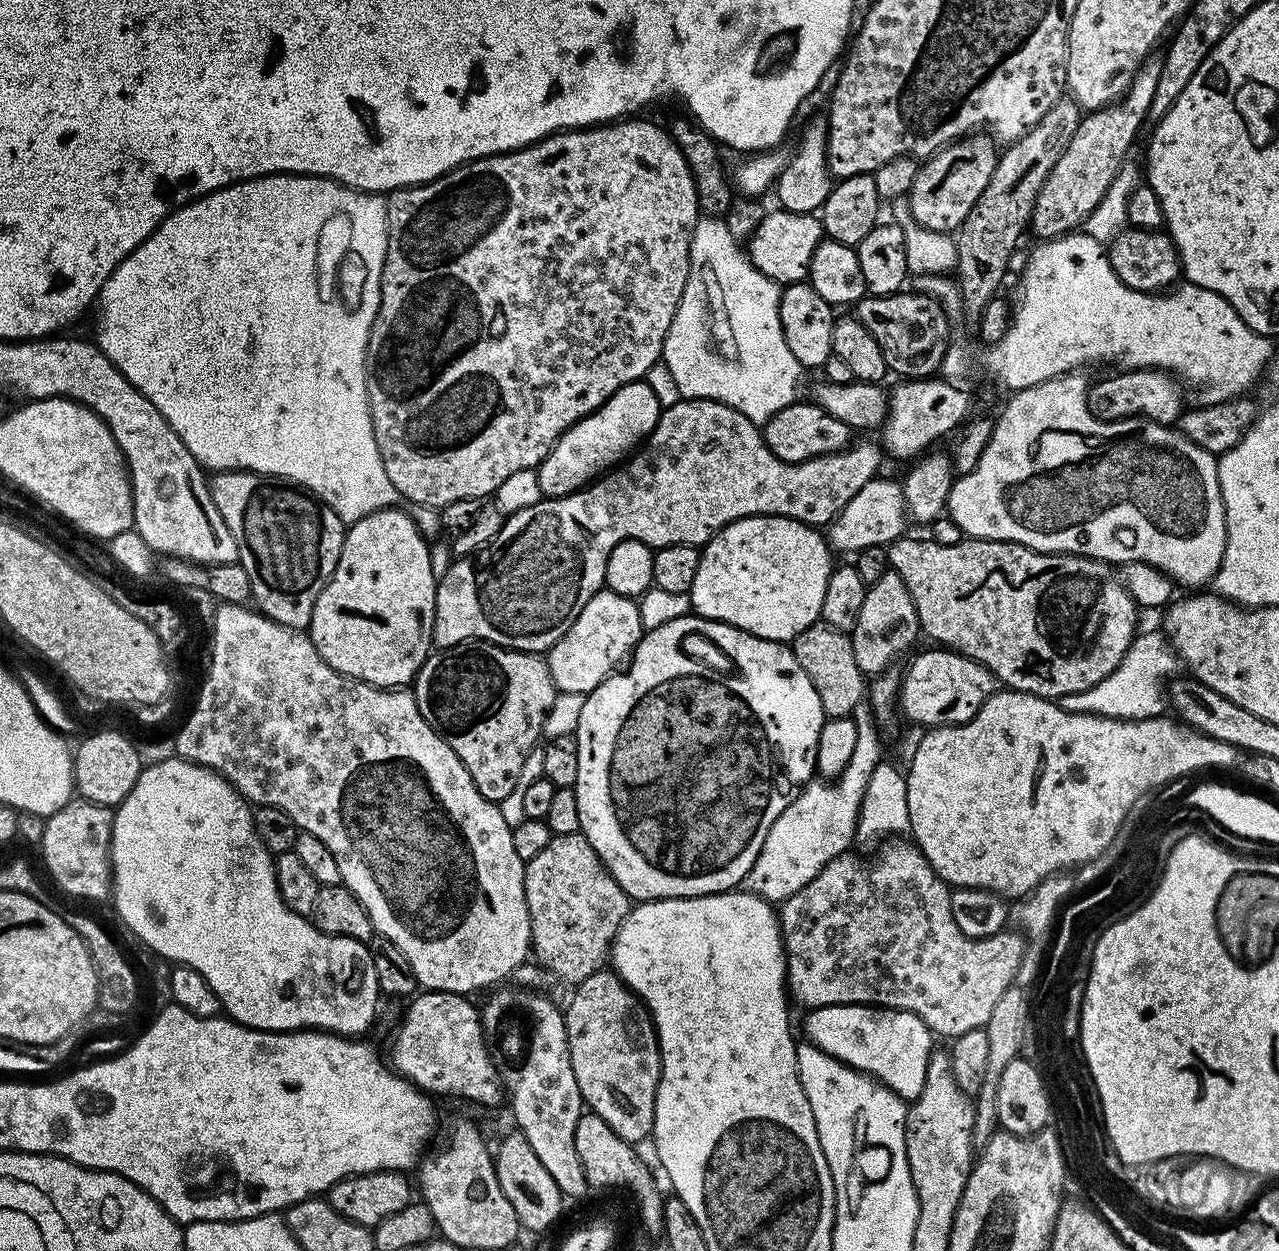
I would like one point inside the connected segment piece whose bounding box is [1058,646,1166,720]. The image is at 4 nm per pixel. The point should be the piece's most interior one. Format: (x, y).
(1118, 696)

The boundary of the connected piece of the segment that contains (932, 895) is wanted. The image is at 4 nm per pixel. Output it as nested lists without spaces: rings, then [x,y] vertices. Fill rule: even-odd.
[[[896,838],[893,844],[881,843],[876,852],[876,861],[867,864],[860,856],[855,856],[855,851],[849,850],[842,855],[834,857],[823,870],[821,870],[798,894],[790,894],[779,905],[780,932],[784,936],[784,957],[788,959],[787,989],[791,999],[800,1004],[805,1004],[805,1009],[825,1008],[835,1004],[866,1004],[882,1008],[897,1008],[900,1012],[912,1012],[937,1037],[948,1036],[955,1038],[966,1034],[966,1030],[985,1027],[990,1021],[990,1014],[1007,988],[1013,987],[1014,981],[1020,975],[1020,963],[1024,961],[1026,940],[1019,931],[1005,930],[987,936],[981,940],[969,940],[962,930],[958,930],[958,922],[954,922],[954,913],[950,910],[950,898],[953,889],[930,866],[930,862],[920,853],[920,849],[908,838]]]

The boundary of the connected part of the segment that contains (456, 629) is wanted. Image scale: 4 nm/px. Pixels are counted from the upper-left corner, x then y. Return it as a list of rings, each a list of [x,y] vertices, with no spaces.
[[[681,398],[676,404],[661,411],[656,428],[648,435],[647,440],[643,441],[639,451],[623,466],[609,471],[603,478],[593,480],[587,488],[582,488],[579,492],[566,494],[565,496],[541,498],[534,506],[526,506],[526,510],[518,510],[511,513],[505,519],[500,533],[491,542],[485,544],[480,551],[472,553],[471,556],[461,556],[453,559],[451,561],[453,564],[445,572],[442,572],[436,586],[436,613],[434,614],[434,626],[432,627],[432,643],[437,649],[443,650],[453,648],[455,644],[487,640],[489,644],[497,644],[503,648],[513,648],[519,652],[547,653],[548,649],[553,648],[567,634],[570,626],[574,626],[574,622],[578,618],[578,614],[582,614],[586,602],[590,602],[590,598],[594,598],[594,594],[605,587],[604,575],[606,574],[606,562],[610,558],[610,550],[614,550],[614,546],[618,546],[618,542],[623,540],[641,540],[653,550],[674,546],[675,544],[703,546],[721,528],[725,528],[728,524],[733,524],[735,520],[741,520],[743,516],[785,516],[803,524],[828,526],[846,504],[854,498],[858,490],[875,479],[881,471],[879,470],[880,452],[882,456],[881,445],[879,443],[876,443],[877,445],[871,444],[868,438],[861,440],[864,440],[861,444],[859,442],[853,443],[845,448],[844,451],[831,452],[828,456],[815,456],[813,460],[803,460],[797,464],[782,462],[782,458],[778,458],[768,449],[764,441],[763,431],[754,422],[750,422],[750,418],[746,418],[746,414],[742,414],[717,400]]]

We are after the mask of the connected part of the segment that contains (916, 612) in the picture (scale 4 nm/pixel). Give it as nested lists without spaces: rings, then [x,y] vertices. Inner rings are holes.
[[[889,570],[878,578],[878,582],[867,585],[868,593],[862,598],[862,610],[858,610],[858,622],[852,627],[850,633],[854,646],[854,658],[858,661],[858,670],[864,672],[865,677],[879,676],[881,672],[889,671],[892,664],[916,639],[921,639],[922,625],[920,623],[920,609],[917,597],[912,597],[908,589],[909,581],[894,571]]]

